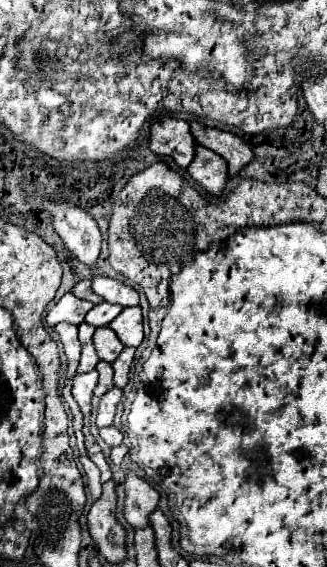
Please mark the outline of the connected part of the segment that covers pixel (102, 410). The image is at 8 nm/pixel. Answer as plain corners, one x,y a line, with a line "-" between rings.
112,387
106,395
102,395
100,407
98,407
98,417
96,417
96,425
98,427
108,427
114,421
114,413
116,413
116,405
122,397
122,391
118,387

